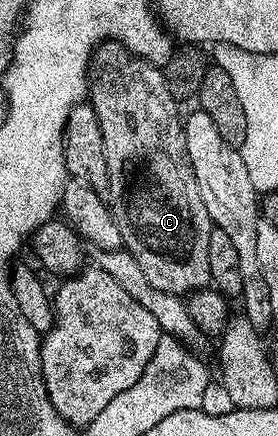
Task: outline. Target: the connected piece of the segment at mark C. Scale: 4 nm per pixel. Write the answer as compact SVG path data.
M106 41L93 48L93 57L89 65L89 90L87 92L88 102L93 104L95 113L99 117L99 125L103 129L103 153L107 161L107 177L109 186L107 188L107 202L112 210L113 218L117 220L117 228L121 234L121 242L124 250L139 261L143 273L147 273L147 281L155 285L155 289L163 289L163 293L175 293L185 297L211 283L211 261L207 257L207 245L211 245L211 233L214 226L211 217L207 213L207 205L203 205L203 197L199 197L199 185L195 181L195 173L191 169L191 157L187 153L187 141L185 140L185 124L183 122L183 111L180 111L178 100L174 99L171 89L167 89L164 70L156 62L150 61L140 54L131 53L123 44L116 41Z

